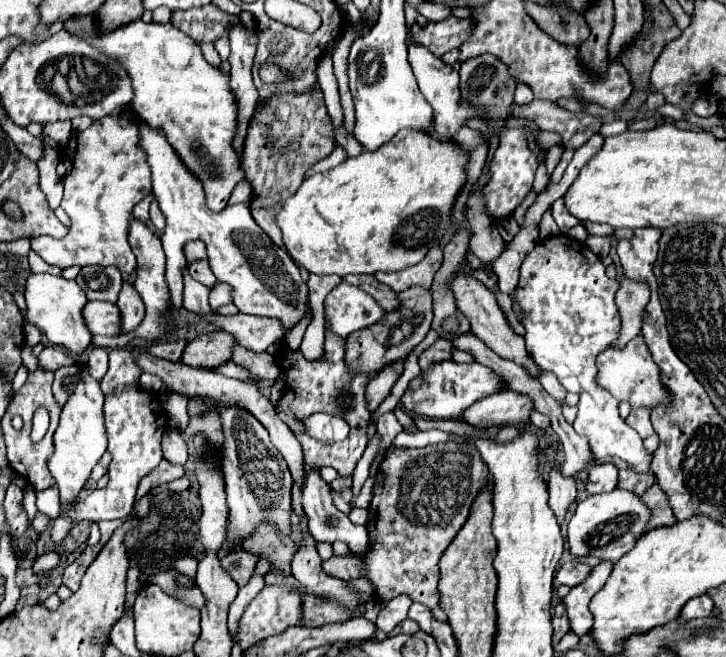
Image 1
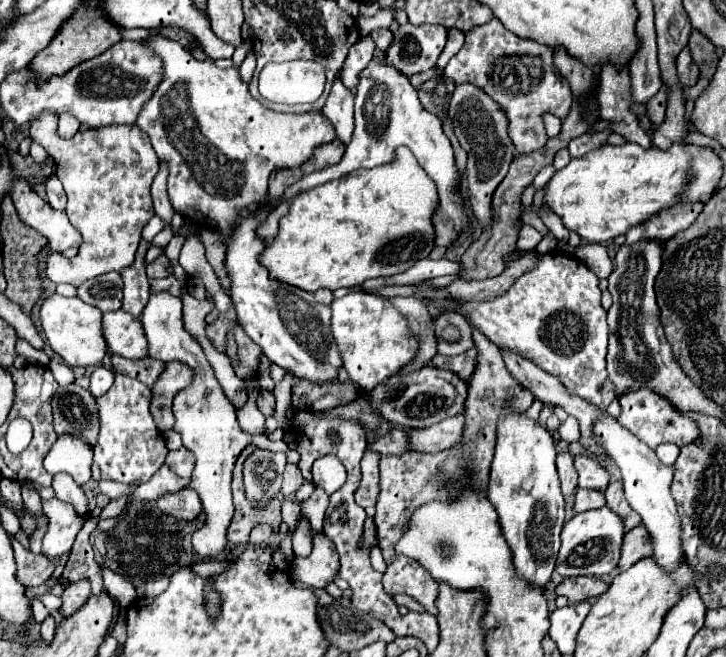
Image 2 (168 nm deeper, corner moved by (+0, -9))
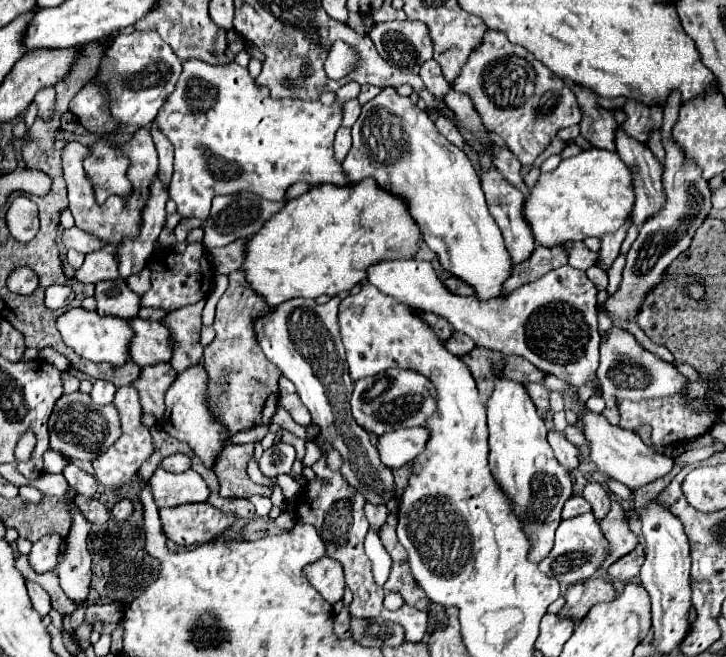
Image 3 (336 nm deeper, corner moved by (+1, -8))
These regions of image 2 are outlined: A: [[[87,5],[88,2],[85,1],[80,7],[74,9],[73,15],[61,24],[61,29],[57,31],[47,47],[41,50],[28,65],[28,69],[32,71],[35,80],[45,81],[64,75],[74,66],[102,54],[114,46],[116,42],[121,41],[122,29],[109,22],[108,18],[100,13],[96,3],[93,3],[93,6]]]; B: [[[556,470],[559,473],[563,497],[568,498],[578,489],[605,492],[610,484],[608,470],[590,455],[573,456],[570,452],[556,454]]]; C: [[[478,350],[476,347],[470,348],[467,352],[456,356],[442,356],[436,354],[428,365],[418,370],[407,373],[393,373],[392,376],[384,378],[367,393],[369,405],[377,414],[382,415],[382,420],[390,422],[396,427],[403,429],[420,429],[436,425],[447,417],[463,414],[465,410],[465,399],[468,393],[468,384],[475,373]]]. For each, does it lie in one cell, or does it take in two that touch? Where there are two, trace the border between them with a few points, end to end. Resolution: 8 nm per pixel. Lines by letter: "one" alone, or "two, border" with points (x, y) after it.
A: one
B: two, border (574, 456), (573, 464), (577, 473), (577, 487)
C: two, border (428, 365), (431, 364), (456, 373), (467, 385)

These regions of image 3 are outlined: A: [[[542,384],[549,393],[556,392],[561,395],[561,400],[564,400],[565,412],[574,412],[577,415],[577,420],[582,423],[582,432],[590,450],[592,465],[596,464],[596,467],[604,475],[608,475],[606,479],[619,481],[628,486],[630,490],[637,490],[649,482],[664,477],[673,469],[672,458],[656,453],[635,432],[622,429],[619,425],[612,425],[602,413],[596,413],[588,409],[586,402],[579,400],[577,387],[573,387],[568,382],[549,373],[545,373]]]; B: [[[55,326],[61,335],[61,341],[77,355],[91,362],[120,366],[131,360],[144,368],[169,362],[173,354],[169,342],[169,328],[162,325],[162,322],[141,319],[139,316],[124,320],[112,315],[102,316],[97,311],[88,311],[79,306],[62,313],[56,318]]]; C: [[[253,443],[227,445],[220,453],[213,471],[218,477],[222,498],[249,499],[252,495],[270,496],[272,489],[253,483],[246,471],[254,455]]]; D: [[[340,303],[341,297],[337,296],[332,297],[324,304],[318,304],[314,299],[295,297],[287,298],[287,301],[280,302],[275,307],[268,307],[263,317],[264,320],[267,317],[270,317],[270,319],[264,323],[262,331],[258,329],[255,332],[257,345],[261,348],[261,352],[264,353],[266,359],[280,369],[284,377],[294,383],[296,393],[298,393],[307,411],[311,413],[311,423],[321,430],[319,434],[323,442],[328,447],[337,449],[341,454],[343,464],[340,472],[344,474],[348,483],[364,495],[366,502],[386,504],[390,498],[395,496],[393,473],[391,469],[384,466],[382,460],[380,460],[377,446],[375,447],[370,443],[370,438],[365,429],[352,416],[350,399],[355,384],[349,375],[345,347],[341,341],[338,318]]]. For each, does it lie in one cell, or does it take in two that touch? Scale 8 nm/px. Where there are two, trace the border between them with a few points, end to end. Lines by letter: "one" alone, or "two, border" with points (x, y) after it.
A: one
B: two, border (127, 320), (127, 325), (132, 332), (127, 345), (129, 359)
C: one
D: one

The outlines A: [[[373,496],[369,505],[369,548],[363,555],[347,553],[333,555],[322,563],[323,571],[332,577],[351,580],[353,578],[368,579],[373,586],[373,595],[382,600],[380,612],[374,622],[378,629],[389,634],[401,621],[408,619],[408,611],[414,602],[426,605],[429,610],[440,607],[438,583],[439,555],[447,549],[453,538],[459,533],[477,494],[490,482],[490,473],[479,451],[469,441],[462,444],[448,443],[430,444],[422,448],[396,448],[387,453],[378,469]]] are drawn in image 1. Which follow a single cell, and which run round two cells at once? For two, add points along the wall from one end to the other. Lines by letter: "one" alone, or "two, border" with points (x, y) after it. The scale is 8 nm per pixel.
A: two, border (382, 601), (393, 598), (398, 594), (405, 594), (414, 601)

